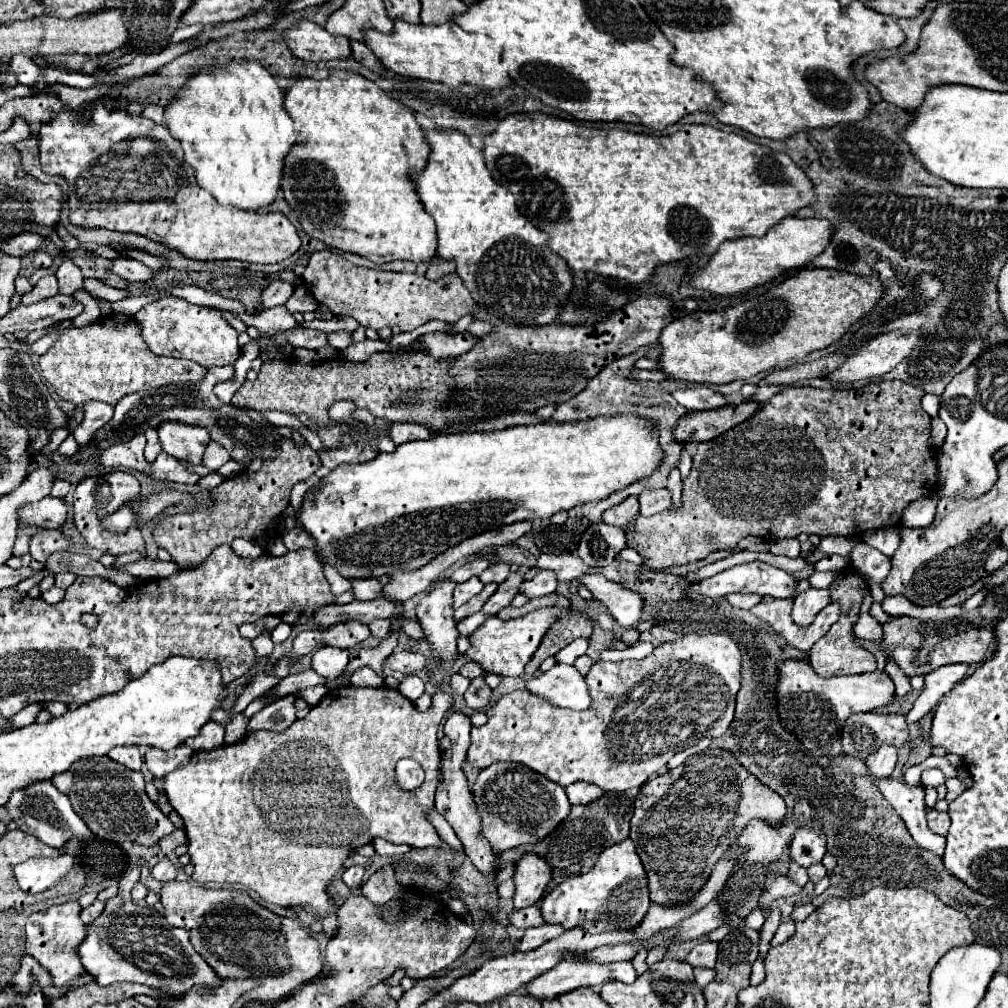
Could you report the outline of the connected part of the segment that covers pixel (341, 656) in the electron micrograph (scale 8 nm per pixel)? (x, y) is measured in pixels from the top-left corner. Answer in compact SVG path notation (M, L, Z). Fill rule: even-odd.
M320 648L312 654L312 668L324 678L336 678L348 664L348 650Z

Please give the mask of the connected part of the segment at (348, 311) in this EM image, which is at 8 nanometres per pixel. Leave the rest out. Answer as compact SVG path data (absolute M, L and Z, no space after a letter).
M330 250L314 252L310 256L302 280L308 292L336 316L352 316L360 322L360 326L376 330L388 326L394 332L410 332L428 320L444 320L452 324L476 308L476 302L468 288L460 282L458 274L448 274L432 282L418 274L358 268Z

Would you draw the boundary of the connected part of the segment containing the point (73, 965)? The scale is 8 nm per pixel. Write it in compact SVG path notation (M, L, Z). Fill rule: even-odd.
M76 900L54 904L44 912L30 914L26 922L26 954L42 962L42 966L52 974L56 986L62 986L64 982L78 978L84 972L76 948L86 938L86 926L80 922L80 910L82 908Z

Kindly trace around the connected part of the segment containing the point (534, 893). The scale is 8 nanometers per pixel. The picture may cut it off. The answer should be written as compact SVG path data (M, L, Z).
M526 854L514 872L514 910L536 904L552 880L552 868L534 854Z

